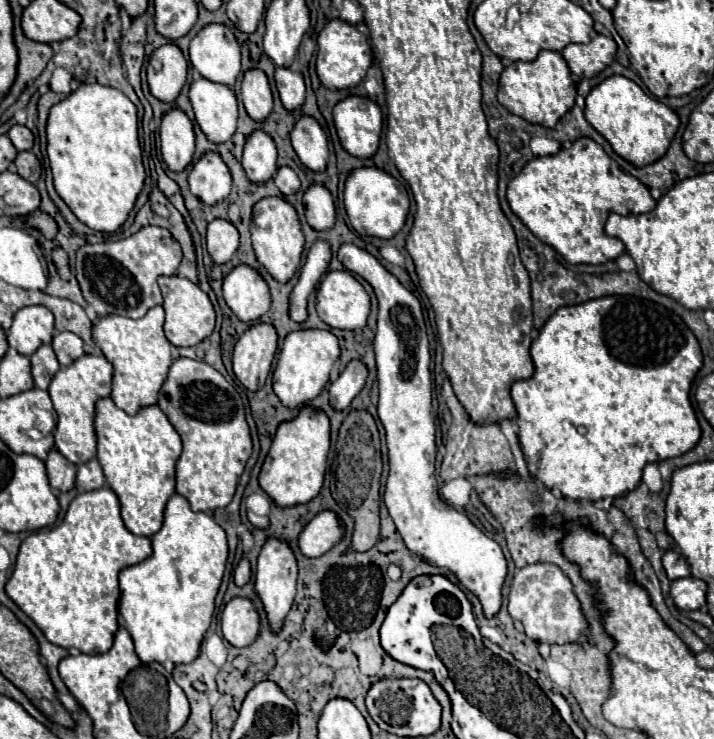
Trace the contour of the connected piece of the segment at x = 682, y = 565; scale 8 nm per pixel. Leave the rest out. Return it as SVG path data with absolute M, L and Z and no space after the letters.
M666 550L666 554L662 556L662 564L664 564L664 570L666 570L666 574L668 574L670 580L690 576L688 562L686 562L684 556L682 556L680 552L676 552L676 550Z

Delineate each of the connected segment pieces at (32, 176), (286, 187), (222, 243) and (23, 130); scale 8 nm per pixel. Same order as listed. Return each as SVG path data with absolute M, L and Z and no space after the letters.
M18 152L16 160L14 160L14 166L16 166L16 172L24 180L28 180L32 184L36 184L38 178L40 178L40 174L42 174L42 166L40 166L38 158L32 152Z
M282 166L282 168L278 168L274 182L276 182L276 186L280 188L280 192L282 192L284 196L294 194L294 192L300 188L298 174L296 174L296 172L294 172L290 166Z
M216 218L208 224L208 232L206 232L206 244L208 244L208 252L212 256L214 262L224 264L232 258L232 254L238 248L238 230L232 222L224 220L224 218Z
M16 124L8 130L8 138L12 140L12 144L18 150L30 150L34 146L34 134L26 126L20 126L20 124Z

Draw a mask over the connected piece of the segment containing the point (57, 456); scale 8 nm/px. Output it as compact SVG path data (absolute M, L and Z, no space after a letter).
M50 450L46 460L50 486L58 492L70 492L76 484L76 466L68 462L58 450Z

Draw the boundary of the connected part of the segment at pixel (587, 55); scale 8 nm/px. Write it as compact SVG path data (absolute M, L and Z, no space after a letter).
M596 34L588 44L568 44L562 56L572 74L578 78L594 78L616 60L616 42L604 34Z

